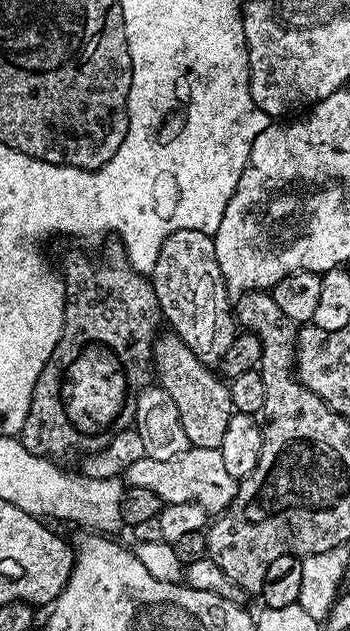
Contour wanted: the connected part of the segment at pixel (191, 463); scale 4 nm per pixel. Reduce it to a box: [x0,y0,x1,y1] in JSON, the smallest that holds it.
[125,447,237,514]

